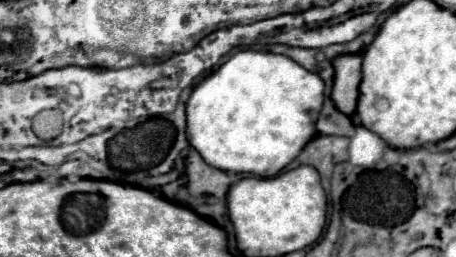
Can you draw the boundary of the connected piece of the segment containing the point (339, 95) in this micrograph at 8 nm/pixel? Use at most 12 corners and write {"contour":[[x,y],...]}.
{"contour":[[360,55],[334,59],[332,101],[344,115],[358,103]]}

